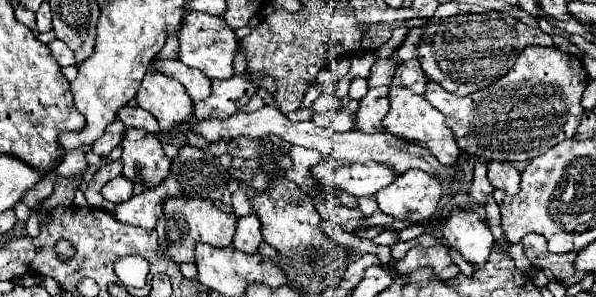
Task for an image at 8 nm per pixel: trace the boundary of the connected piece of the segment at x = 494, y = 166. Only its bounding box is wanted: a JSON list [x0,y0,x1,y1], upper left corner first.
[487,162,521,196]

